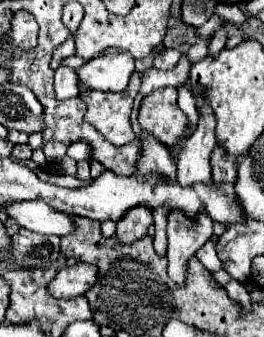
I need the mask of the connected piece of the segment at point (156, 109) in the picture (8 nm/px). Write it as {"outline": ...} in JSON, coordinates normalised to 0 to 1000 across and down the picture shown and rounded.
{"outline":[[[667,261],[583,267],[538,297],[523,338],[538,386],[598,404],[598,415],[636,439],[667,433],[682,409],[705,404],[712,386],[712,350],[674,320],[667,291],[674,291]]]}

